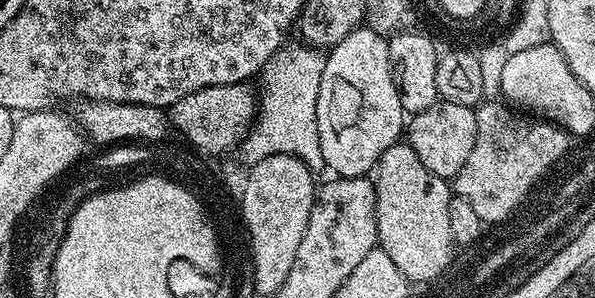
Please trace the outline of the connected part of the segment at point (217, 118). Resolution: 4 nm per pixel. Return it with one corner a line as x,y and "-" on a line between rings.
236,82
199,88
199,92
191,92
183,96
183,100
179,100
171,107
172,129
178,130
186,138
185,142
202,155
225,154
228,150
236,151
257,117
259,98
254,87
253,90
251,87
252,85

